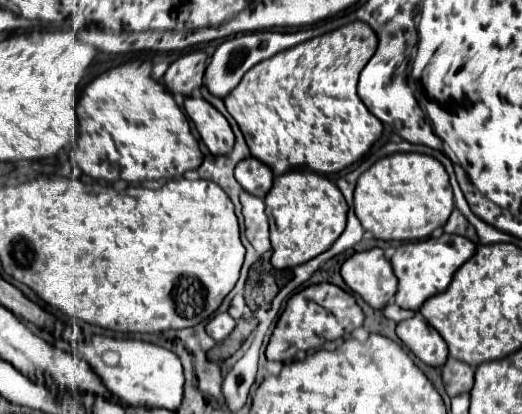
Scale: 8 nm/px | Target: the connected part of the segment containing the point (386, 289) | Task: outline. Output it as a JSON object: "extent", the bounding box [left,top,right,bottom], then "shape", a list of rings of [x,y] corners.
{"extent":[340,249,398,309],"shape":[[[370,249],[344,261],[340,275],[370,307],[384,309],[397,292],[398,281],[382,249]]]}

